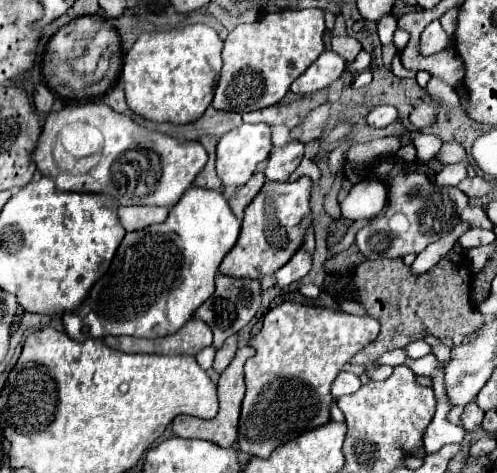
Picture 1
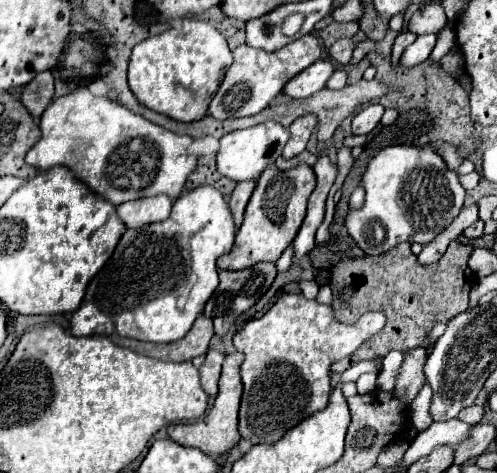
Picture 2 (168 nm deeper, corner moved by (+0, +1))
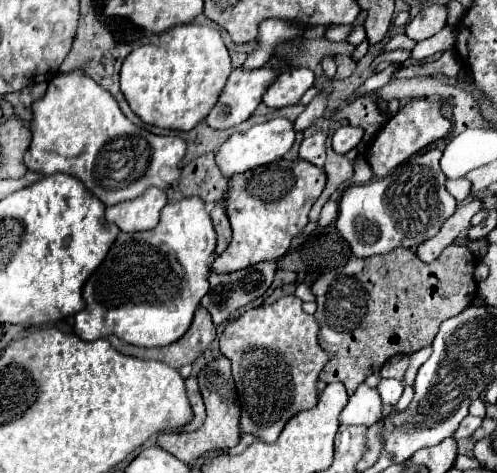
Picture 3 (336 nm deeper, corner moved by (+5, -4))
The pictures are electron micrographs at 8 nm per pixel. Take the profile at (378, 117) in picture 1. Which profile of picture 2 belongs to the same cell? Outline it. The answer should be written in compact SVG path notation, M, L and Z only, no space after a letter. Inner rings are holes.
M368 104L364 110L360 110L352 120L352 134L370 134L374 126L380 122L384 114L384 106L380 104Z

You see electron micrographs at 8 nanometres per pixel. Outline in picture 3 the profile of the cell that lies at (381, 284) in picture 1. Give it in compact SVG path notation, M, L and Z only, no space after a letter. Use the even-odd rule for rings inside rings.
M449 245L433 263L421 263L415 253L411 253L405 247L393 249L387 255L369 257L369 259L357 259L351 257L349 263L341 269L333 269L323 273L313 283L313 293L317 301L315 319L321 327L319 341L323 349L333 351L333 359L325 365L319 379L323 383L341 381L347 387L347 393L353 393L365 377L373 373L373 369L381 367L387 359L399 353L415 353L421 347L431 345L435 339L435 333L439 331L439 325L453 315L459 315L465 311L471 301L477 297L477 281L473 279L477 259L471 255L467 247Z

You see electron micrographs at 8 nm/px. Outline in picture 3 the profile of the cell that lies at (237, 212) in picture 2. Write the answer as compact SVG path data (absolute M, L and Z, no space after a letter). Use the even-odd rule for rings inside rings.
M223 201L215 203L215 207L211 209L211 219L213 219L213 227L217 231L217 249L215 249L215 253L219 255L227 249L227 245L231 241L231 223L229 223Z

